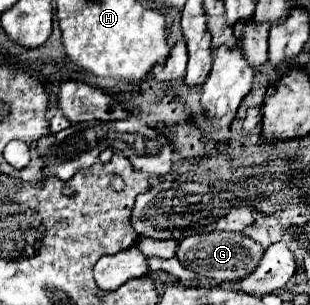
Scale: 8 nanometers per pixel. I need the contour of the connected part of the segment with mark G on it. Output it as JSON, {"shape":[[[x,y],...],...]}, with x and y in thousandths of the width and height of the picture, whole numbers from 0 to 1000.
{"shape":[[[671,761],[606,774],[574,793],[574,833],[568,833],[568,846],[600,885],[619,885],[665,911],[690,911],[703,931],[787,918],[800,898],[819,892],[845,839],[852,813],[774,761]]]}

